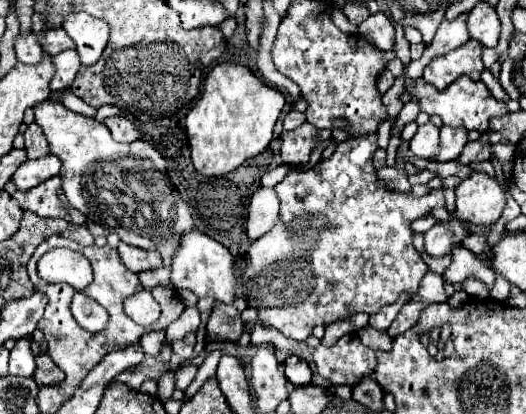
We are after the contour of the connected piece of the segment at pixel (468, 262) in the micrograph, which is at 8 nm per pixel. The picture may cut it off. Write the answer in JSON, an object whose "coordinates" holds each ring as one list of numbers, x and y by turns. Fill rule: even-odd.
{"coordinates":[[455,245,451,249,451,265,445,271,443,279,449,283,457,283,457,281,465,281,467,277,481,279,485,281,487,287,493,287,496,279,493,269,487,269,487,265,483,265,483,261,479,261,475,253,471,253,463,245]]}

